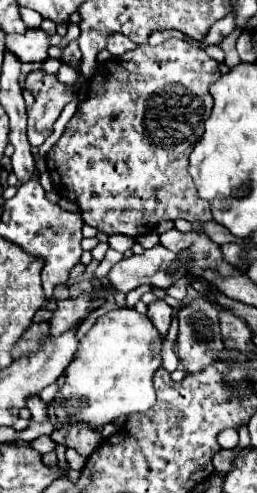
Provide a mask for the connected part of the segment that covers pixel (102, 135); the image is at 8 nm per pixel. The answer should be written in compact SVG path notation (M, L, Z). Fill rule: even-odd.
M177 38L159 46L141 44L131 52L111 56L105 64L97 66L87 86L87 98L69 120L61 140L47 152L47 168L51 170L55 192L79 204L85 222L107 236L125 234L137 238L151 232L161 220L183 218L189 222L209 222L209 204L195 192L195 184L187 172L187 160L211 114L213 98L209 86L219 76L217 62L205 50Z

